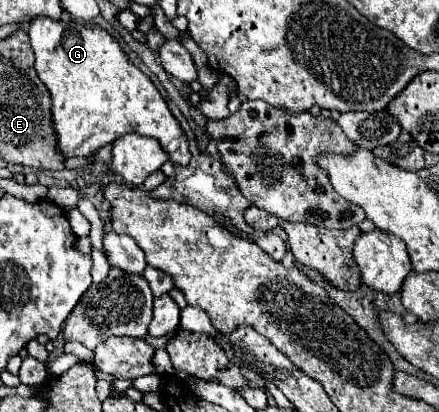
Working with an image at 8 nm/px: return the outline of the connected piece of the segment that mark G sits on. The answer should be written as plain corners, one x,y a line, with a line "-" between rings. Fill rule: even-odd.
37,17
29,25
29,39
37,57
37,75
51,95
57,151
65,159
93,155
123,133
139,133
157,139
171,163
189,165
191,153
181,125
151,79
129,63
119,43
107,31

